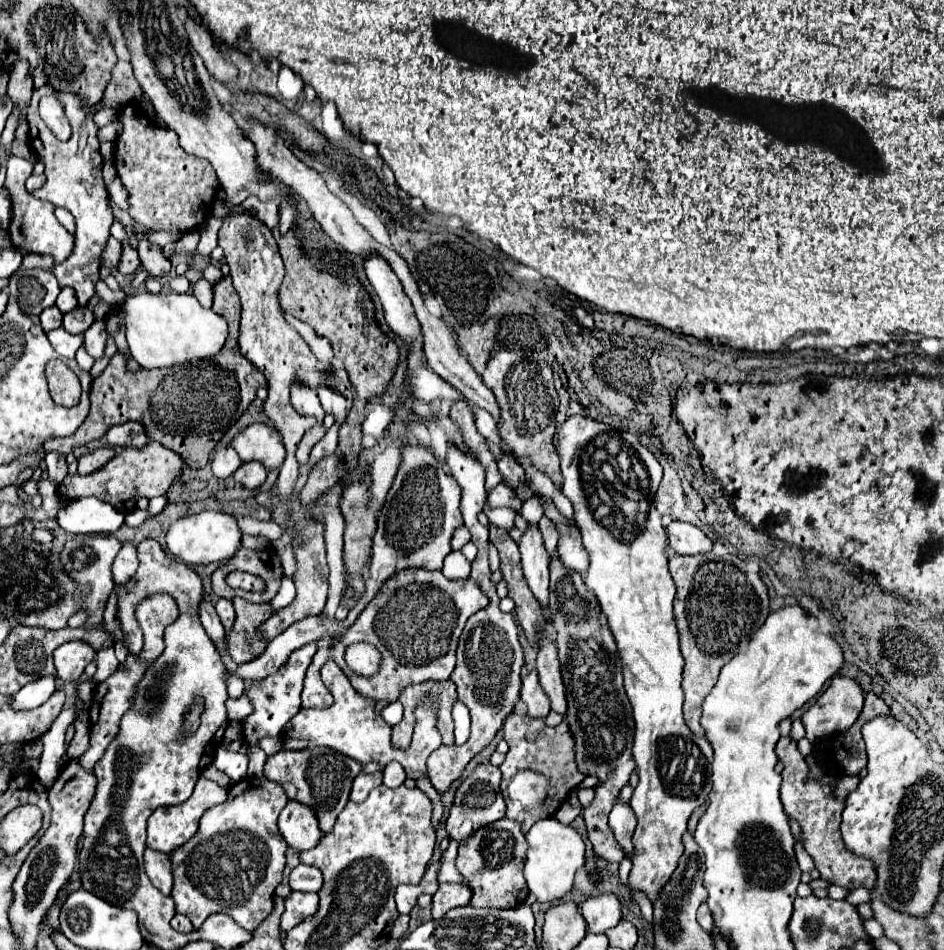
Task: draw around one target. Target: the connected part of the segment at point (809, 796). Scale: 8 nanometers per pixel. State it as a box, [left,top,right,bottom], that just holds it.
[775,738,875,890]

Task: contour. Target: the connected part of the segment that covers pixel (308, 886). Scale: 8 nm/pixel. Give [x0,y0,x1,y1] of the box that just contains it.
[289,864,323,892]

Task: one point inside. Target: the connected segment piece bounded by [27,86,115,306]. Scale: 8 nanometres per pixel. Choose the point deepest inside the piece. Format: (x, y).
(71, 167)

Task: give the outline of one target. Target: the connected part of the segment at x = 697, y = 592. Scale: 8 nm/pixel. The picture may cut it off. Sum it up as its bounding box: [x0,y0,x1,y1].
[669,552,769,736]

